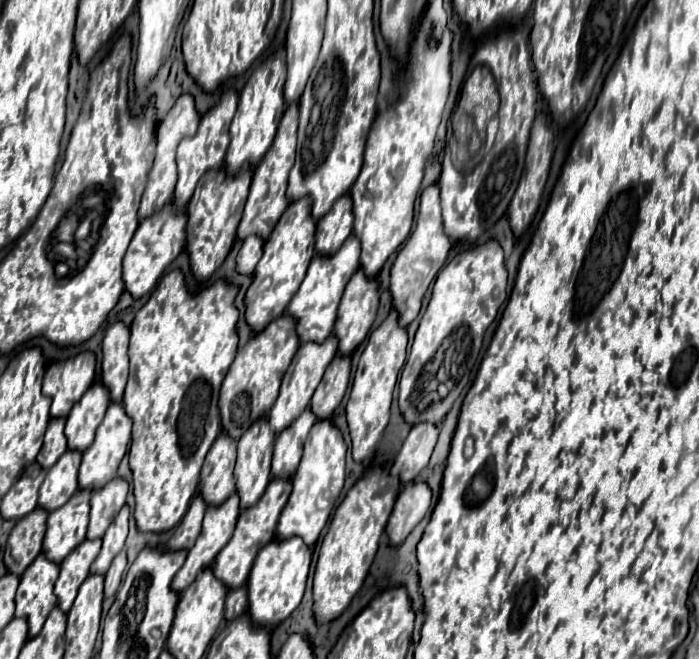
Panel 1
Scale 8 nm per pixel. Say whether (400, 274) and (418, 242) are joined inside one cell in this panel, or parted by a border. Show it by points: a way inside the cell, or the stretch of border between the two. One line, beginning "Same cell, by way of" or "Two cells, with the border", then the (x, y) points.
Same cell, by way of (408, 261)

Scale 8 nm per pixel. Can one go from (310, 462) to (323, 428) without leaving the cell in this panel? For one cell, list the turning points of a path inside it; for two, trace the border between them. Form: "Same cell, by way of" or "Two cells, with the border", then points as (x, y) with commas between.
Same cell, by way of (320, 445)

